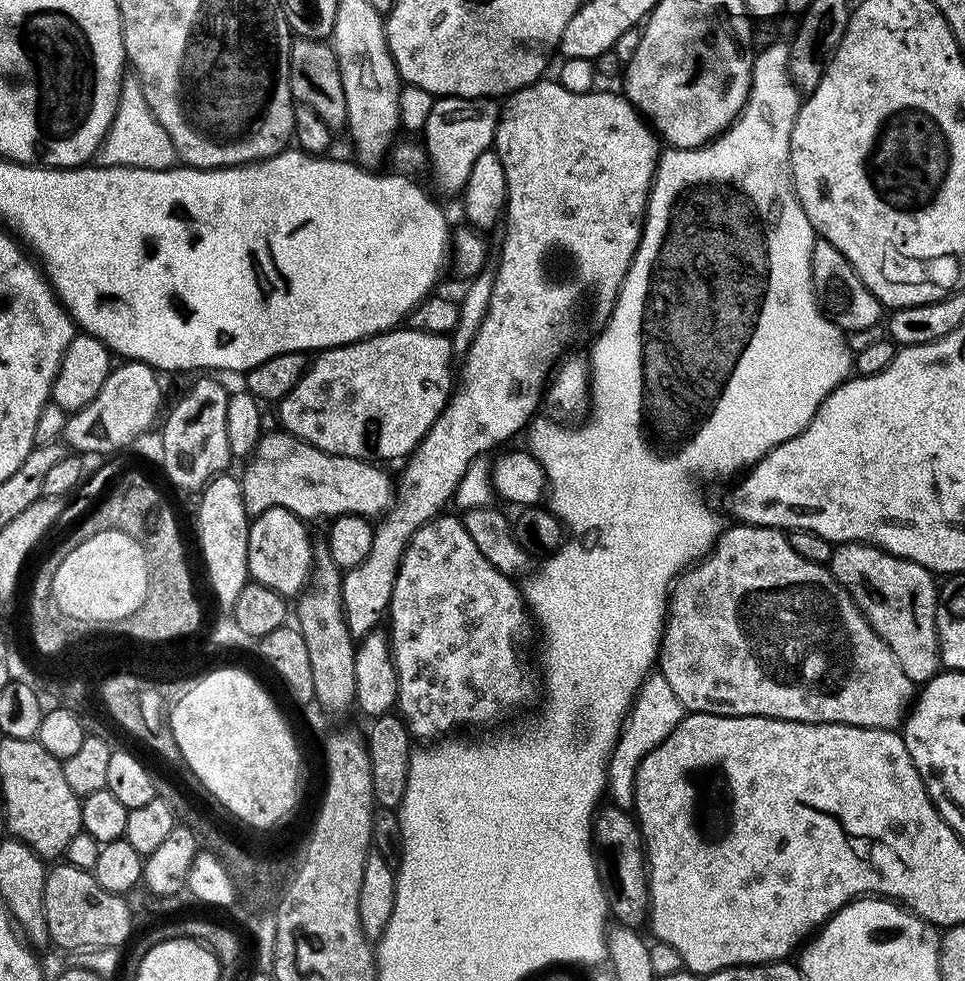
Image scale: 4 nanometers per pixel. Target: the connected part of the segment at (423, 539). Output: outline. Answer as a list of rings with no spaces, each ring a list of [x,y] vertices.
[[[441,514],[430,522],[426,522],[416,531],[414,538],[410,538],[400,563],[400,569],[394,578],[394,594],[390,598],[386,613],[386,628],[388,624],[387,631],[390,633],[392,645],[392,661],[398,678],[398,712],[408,725],[408,731],[420,742],[435,742],[455,733],[452,732],[455,728],[464,728],[467,724],[473,724],[476,728],[496,724],[499,720],[506,719],[511,712],[526,707],[535,696],[536,699],[538,696],[537,677],[536,680],[532,677],[532,672],[528,669],[523,654],[520,653],[520,643],[534,636],[534,624],[530,619],[530,609],[524,599],[524,593],[513,577],[502,574],[502,570],[495,568],[486,558],[486,554],[482,554],[482,550],[478,550],[478,542],[474,542],[474,538],[470,538],[463,519],[459,515],[448,515]]]

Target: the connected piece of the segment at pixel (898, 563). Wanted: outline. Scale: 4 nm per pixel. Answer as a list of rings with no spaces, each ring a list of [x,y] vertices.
[[[840,542],[832,549],[830,567],[834,578],[854,598],[854,602],[862,610],[866,622],[890,646],[894,658],[898,658],[898,666],[902,666],[902,674],[910,678],[913,686],[923,686],[938,675],[942,665],[940,662],[940,635],[936,629],[936,601],[938,584],[935,584],[933,573],[913,560],[883,552],[874,544],[859,542]]]

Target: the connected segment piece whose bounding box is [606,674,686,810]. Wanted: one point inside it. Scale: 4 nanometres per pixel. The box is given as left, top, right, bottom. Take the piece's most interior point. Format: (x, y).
(655, 713)

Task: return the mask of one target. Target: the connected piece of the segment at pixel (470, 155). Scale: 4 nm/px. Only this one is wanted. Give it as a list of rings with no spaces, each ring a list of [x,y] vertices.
[[[446,96],[433,103],[430,118],[422,130],[422,143],[428,151],[431,167],[436,167],[440,184],[446,191],[463,193],[475,160],[493,147],[499,120],[500,108],[492,98]]]

